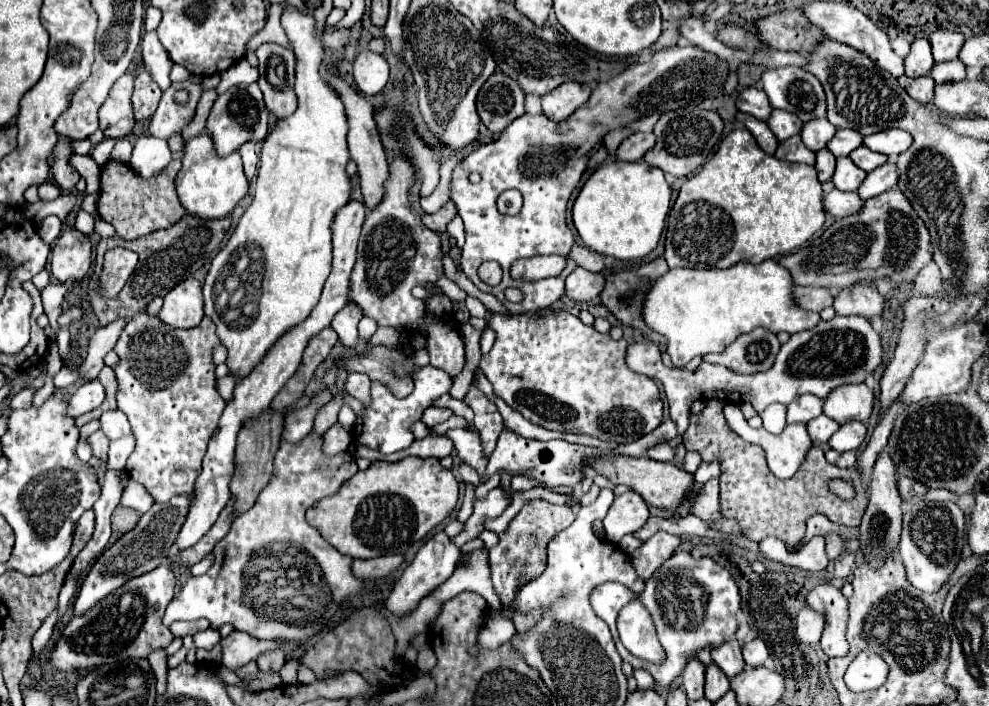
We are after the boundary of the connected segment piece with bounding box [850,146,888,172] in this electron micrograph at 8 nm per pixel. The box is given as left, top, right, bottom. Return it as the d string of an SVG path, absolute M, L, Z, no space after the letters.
M866 146L856 148L856 150L850 154L850 158L852 158L852 162L854 162L858 168L862 168L862 170L866 170L866 172L872 172L874 168L882 166L882 164L888 160L884 154L872 152L872 150L868 150Z

